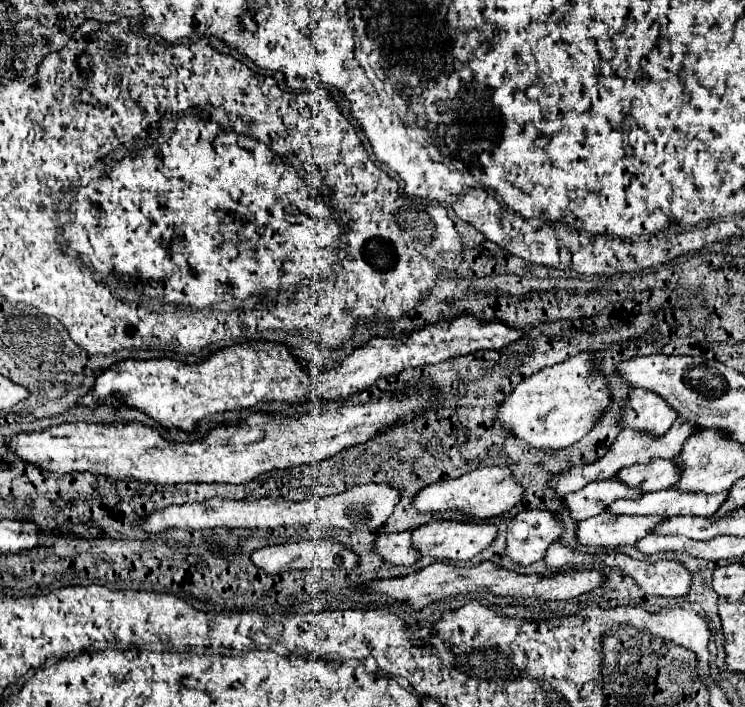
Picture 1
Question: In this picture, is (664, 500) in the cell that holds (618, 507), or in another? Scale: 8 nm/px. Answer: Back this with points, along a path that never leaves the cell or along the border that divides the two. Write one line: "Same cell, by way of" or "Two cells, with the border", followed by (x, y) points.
Same cell, by way of (641, 508)

